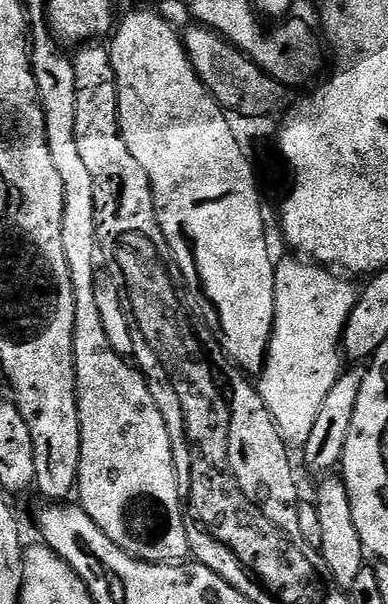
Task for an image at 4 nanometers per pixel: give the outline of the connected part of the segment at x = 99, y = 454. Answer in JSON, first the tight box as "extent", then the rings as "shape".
{"extent":[29,31,192,564],"shape":[[[50,31],[34,33],[33,39],[29,44],[31,54],[31,69],[35,75],[35,81],[39,87],[41,94],[41,106],[45,110],[45,134],[47,135],[47,145],[49,146],[49,154],[53,154],[53,163],[57,165],[57,171],[61,177],[61,182],[65,186],[65,206],[63,207],[63,221],[61,222],[61,242],[65,242],[65,258],[69,262],[69,274],[73,278],[73,298],[75,299],[75,329],[73,330],[73,354],[75,355],[75,397],[77,398],[77,406],[79,407],[79,429],[81,430],[81,462],[79,463],[79,483],[77,485],[77,500],[83,509],[89,514],[89,518],[93,518],[93,522],[97,522],[97,526],[101,526],[101,530],[105,530],[105,534],[109,534],[109,538],[117,546],[121,546],[121,550],[125,550],[131,555],[134,560],[144,560],[150,564],[178,564],[186,561],[192,555],[191,543],[189,542],[189,534],[187,533],[187,517],[185,515],[185,505],[183,503],[183,492],[179,482],[179,476],[175,473],[175,459],[173,458],[173,450],[171,449],[171,439],[169,438],[169,430],[165,426],[165,418],[161,414],[161,410],[157,406],[157,402],[153,402],[153,394],[147,385],[147,379],[144,378],[142,372],[130,359],[124,358],[117,354],[117,350],[113,350],[113,346],[109,346],[109,338],[105,338],[105,326],[101,326],[101,314],[97,311],[97,297],[93,294],[95,289],[95,277],[97,269],[95,269],[95,248],[100,243],[98,236],[98,218],[95,216],[94,196],[93,196],[93,179],[89,174],[87,167],[84,165],[84,159],[81,158],[80,151],[77,150],[77,134],[75,133],[75,123],[77,122],[77,86],[75,85],[75,66],[70,55],[62,56],[59,53],[60,45],[57,43],[56,37]]]}

